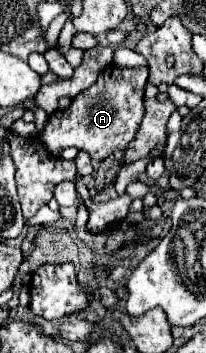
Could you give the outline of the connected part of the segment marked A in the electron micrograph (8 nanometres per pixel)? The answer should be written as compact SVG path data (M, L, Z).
M110 64L104 72L100 72L94 86L72 98L68 110L50 114L38 138L54 156L70 146L86 150L92 160L104 160L114 152L124 152L124 148L134 140L136 130L140 128L140 122L144 118L146 80L148 68L118 68L116 64Z

